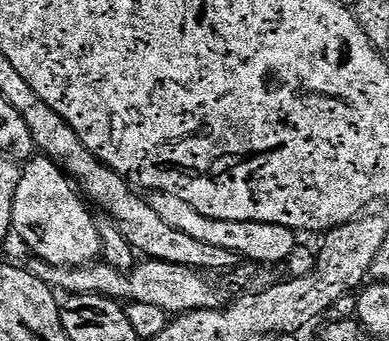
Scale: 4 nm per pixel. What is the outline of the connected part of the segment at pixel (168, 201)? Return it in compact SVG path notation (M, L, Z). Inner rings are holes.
M157 194L151 200L153 208L163 218L167 226L179 230L192 240L203 242L207 246L219 246L219 250L231 250L238 256L254 260L257 264L277 264L288 261L291 250L295 250L299 243L298 233L292 232L287 226L275 226L267 222L227 222L207 218L195 210L195 206L187 206L183 198L175 198L164 194Z

